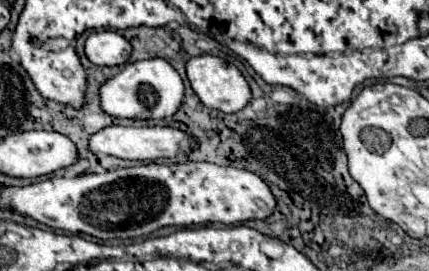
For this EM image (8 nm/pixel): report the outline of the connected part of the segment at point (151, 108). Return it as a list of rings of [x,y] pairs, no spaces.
[[[145,59],[125,65],[121,73],[111,77],[101,87],[101,107],[113,117],[131,117],[131,119],[165,119],[179,111],[183,103],[185,85],[177,69],[161,59]]]

